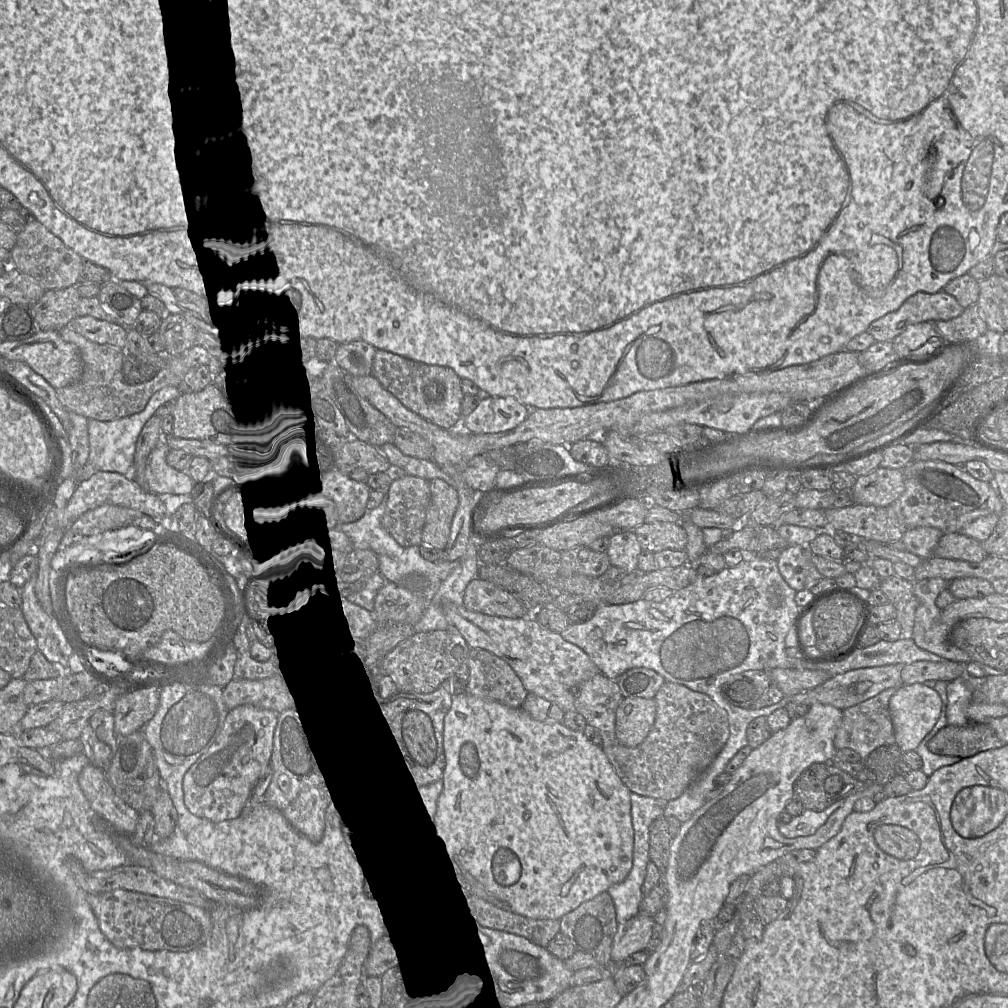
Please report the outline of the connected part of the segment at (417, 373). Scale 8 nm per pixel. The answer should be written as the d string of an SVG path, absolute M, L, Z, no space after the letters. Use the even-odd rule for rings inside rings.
M377 349L372 364L372 375L405 407L443 429L451 429L461 417L464 393L461 378L452 368L425 364Z

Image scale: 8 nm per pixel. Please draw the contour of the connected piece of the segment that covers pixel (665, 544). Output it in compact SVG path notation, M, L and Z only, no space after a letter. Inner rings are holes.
M680 522L643 523L633 529L642 550L652 553L662 550L685 550L687 534Z

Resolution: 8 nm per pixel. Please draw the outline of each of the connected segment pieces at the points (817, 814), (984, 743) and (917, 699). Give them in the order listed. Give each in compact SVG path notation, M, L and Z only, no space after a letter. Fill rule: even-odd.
M839 800L823 811L805 809L801 815L793 817L788 823L778 821L778 829L787 838L813 835L843 804L844 800Z
M971 723L965 726L947 725L927 745L934 754L964 759L1006 744L988 725Z
M924 684L902 685L891 697L889 711L895 733L895 744L903 753L917 749L922 740L937 723L942 710L942 700L934 688Z

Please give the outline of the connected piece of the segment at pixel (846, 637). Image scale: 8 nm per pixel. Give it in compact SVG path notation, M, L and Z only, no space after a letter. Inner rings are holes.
M838 594L822 600L814 609L813 628L821 653L835 654L855 645L864 624L864 613L852 597Z

